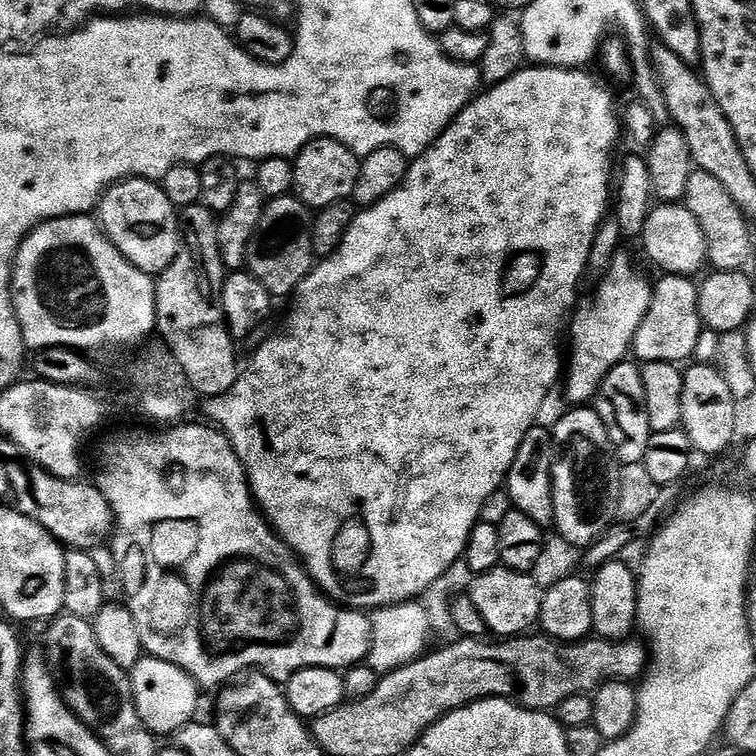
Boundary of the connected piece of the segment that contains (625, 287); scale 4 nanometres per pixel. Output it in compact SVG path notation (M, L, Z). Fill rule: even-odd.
M618 254L612 260L612 265L603 273L604 281L596 292L596 301L589 308L581 307L570 320L570 340L572 336L573 356L566 360L566 379L563 381L564 392L568 395L569 405L584 406L596 396L596 391L602 388L608 377L617 371L629 359L636 342L636 332L642 326L654 297L654 284L651 284L642 273L636 269L636 264L625 254Z

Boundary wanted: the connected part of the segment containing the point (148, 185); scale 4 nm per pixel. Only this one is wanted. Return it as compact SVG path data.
M129 178L113 184L98 205L100 227L118 250L138 270L149 274L165 272L182 251L182 216L154 180Z

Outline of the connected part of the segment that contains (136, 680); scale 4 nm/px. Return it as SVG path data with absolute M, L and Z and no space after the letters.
M145 655L130 671L130 687L142 722L157 738L171 737L197 719L201 689L188 672L170 662Z

